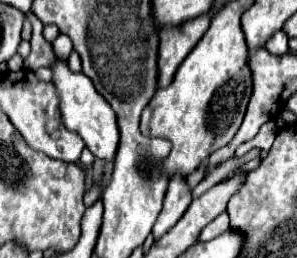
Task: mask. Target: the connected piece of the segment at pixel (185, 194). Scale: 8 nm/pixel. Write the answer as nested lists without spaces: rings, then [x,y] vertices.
[[[175,176],[173,184],[169,184],[169,188],[167,188],[163,210],[161,210],[161,214],[153,226],[155,240],[159,240],[167,230],[171,230],[179,222],[179,218],[189,208],[191,200],[193,200],[191,188],[185,184],[185,176]]]

